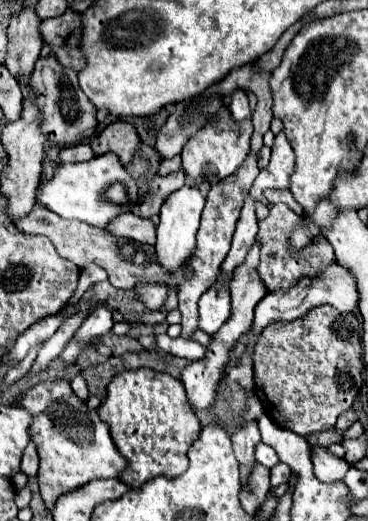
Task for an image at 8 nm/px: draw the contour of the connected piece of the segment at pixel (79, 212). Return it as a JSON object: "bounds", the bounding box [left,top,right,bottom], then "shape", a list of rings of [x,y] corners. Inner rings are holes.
{"bounds":[35,153,137,229],"shape":[[[105,153],[105,155],[99,155],[99,157],[95,157],[91,161],[83,161],[83,163],[61,163],[53,171],[51,179],[45,179],[43,183],[39,183],[37,193],[35,193],[35,201],[39,205],[43,205],[45,209],[57,213],[63,219],[77,219],[77,221],[85,221],[85,223],[89,223],[93,227],[105,229],[109,219],[115,219],[117,215],[129,211],[131,203],[137,201],[137,183],[125,171],[125,167],[117,159],[117,155]],[[115,181],[125,185],[127,197],[129,197],[127,205],[115,205],[115,203],[105,201],[103,193]]]}

